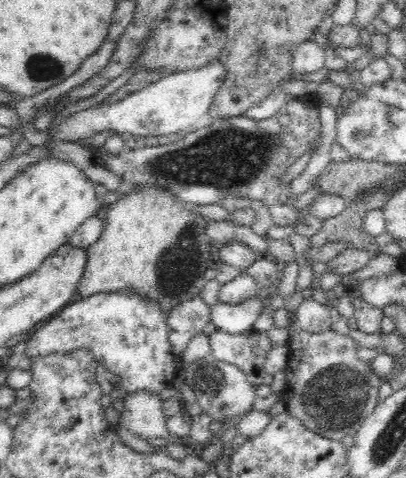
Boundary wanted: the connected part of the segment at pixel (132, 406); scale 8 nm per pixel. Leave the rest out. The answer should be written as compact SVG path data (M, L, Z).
M132 392L123 396L125 400L121 422L128 430L146 440L168 436L163 401L158 394Z

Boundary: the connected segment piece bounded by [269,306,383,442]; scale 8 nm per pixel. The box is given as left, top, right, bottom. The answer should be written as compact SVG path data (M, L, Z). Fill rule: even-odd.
M285 306L269 311L273 319L272 328L285 328L289 336L286 344L289 358L284 371L286 384L282 392L287 412L300 420L305 428L324 438L340 442L346 436L356 435L364 420L379 404L379 389L383 384L383 379L372 371L368 351L362 352L362 347L350 335L334 332L331 328L322 332L302 330L297 319L293 319L294 312Z

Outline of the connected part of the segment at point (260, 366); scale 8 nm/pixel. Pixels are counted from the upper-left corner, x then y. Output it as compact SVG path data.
M254 328L240 333L216 330L209 335L209 346L213 358L240 368L252 386L264 383L264 363L272 347L266 332Z

